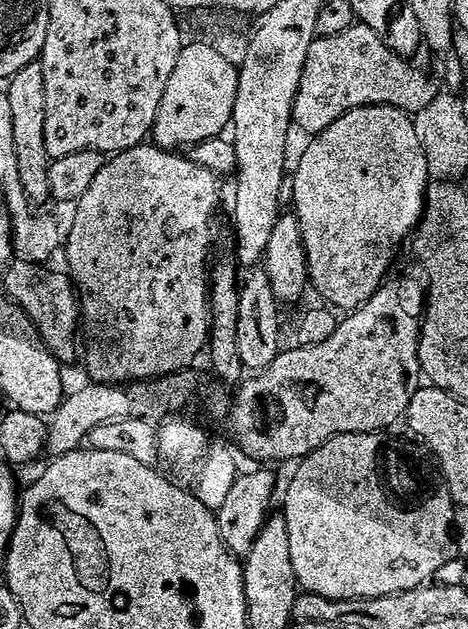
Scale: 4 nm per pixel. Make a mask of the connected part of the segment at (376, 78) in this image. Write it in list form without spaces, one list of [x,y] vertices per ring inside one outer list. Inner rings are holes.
[[[353,24],[339,38],[317,37],[308,49],[292,121],[311,136],[319,136],[361,108],[383,106],[401,112],[424,111],[438,93],[437,83],[408,65],[412,64],[389,53],[370,28],[359,24]]]

